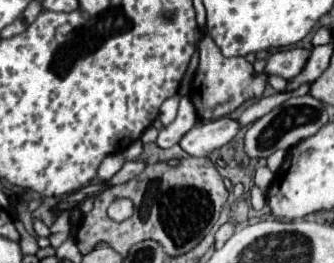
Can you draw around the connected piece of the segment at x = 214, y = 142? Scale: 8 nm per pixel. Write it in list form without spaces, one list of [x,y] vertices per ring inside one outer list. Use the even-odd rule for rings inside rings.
[[[221,117],[213,121],[205,121],[201,125],[195,125],[183,139],[179,141],[179,147],[193,157],[205,157],[211,151],[223,147],[229,143],[239,131],[239,121],[231,117]]]

